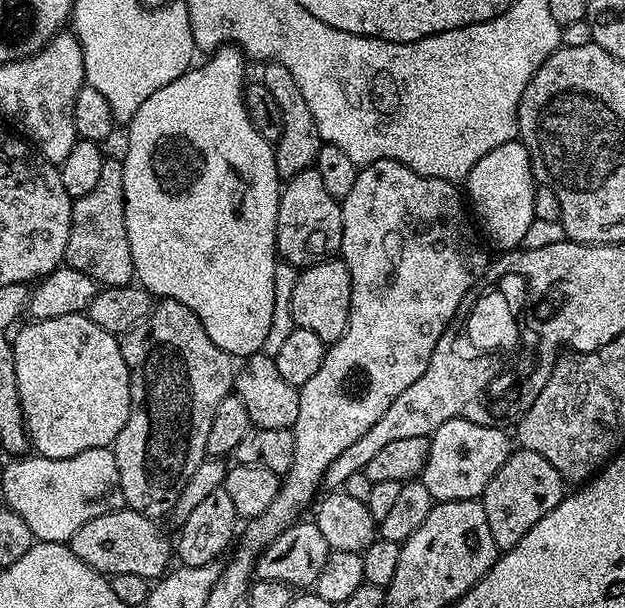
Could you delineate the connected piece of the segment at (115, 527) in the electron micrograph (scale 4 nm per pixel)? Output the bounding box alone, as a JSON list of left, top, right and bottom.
[69,509,173,581]

